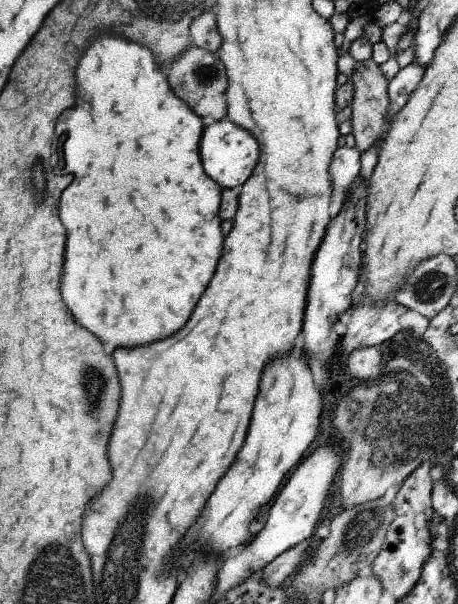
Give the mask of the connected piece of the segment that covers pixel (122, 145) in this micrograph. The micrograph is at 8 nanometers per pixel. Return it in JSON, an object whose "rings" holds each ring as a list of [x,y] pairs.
{"rings":[[[101,37],[99,41],[91,43],[91,47],[83,53],[83,57],[77,63],[75,69],[75,105],[85,105],[85,115],[93,123],[93,149],[95,149],[95,161],[89,171],[73,179],[71,185],[61,193],[59,197],[59,219],[67,231],[65,241],[65,255],[63,255],[63,275],[61,275],[61,299],[75,317],[75,321],[85,327],[89,333],[93,333],[101,343],[103,351],[109,355],[115,347],[137,347],[147,345],[151,341],[159,341],[163,337],[169,337],[171,333],[179,331],[185,321],[189,319],[197,299],[201,297],[203,289],[209,283],[209,277],[213,275],[213,269],[217,265],[217,259],[221,255],[221,243],[223,235],[219,229],[220,187],[211,181],[201,167],[199,159],[199,141],[202,135],[201,119],[187,107],[169,87],[166,72],[155,63],[151,51],[143,45],[137,45],[135,41],[127,41],[123,37]]]}

